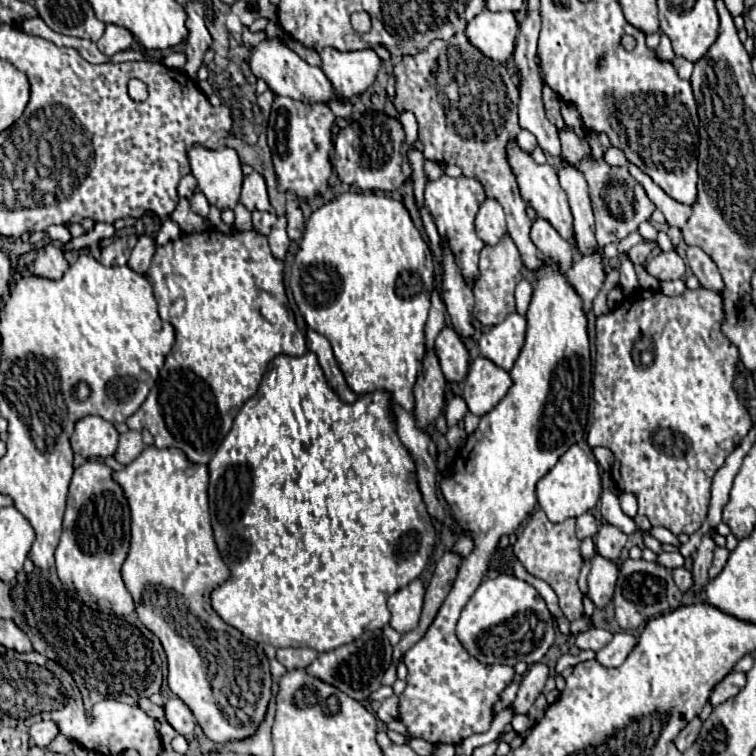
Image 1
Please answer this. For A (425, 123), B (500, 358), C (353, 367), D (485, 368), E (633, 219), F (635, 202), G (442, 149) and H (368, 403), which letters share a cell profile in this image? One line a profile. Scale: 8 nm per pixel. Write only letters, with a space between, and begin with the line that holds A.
A G
B
C
D
E F
H

